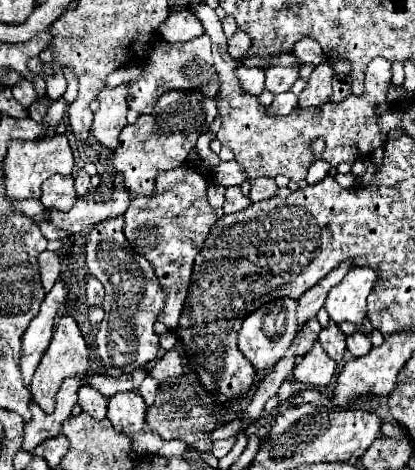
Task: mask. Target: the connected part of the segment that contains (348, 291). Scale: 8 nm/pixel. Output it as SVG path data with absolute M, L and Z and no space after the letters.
M350 268L326 298L326 312L336 324L362 324L366 318L366 298L378 284L378 274L372 268Z

